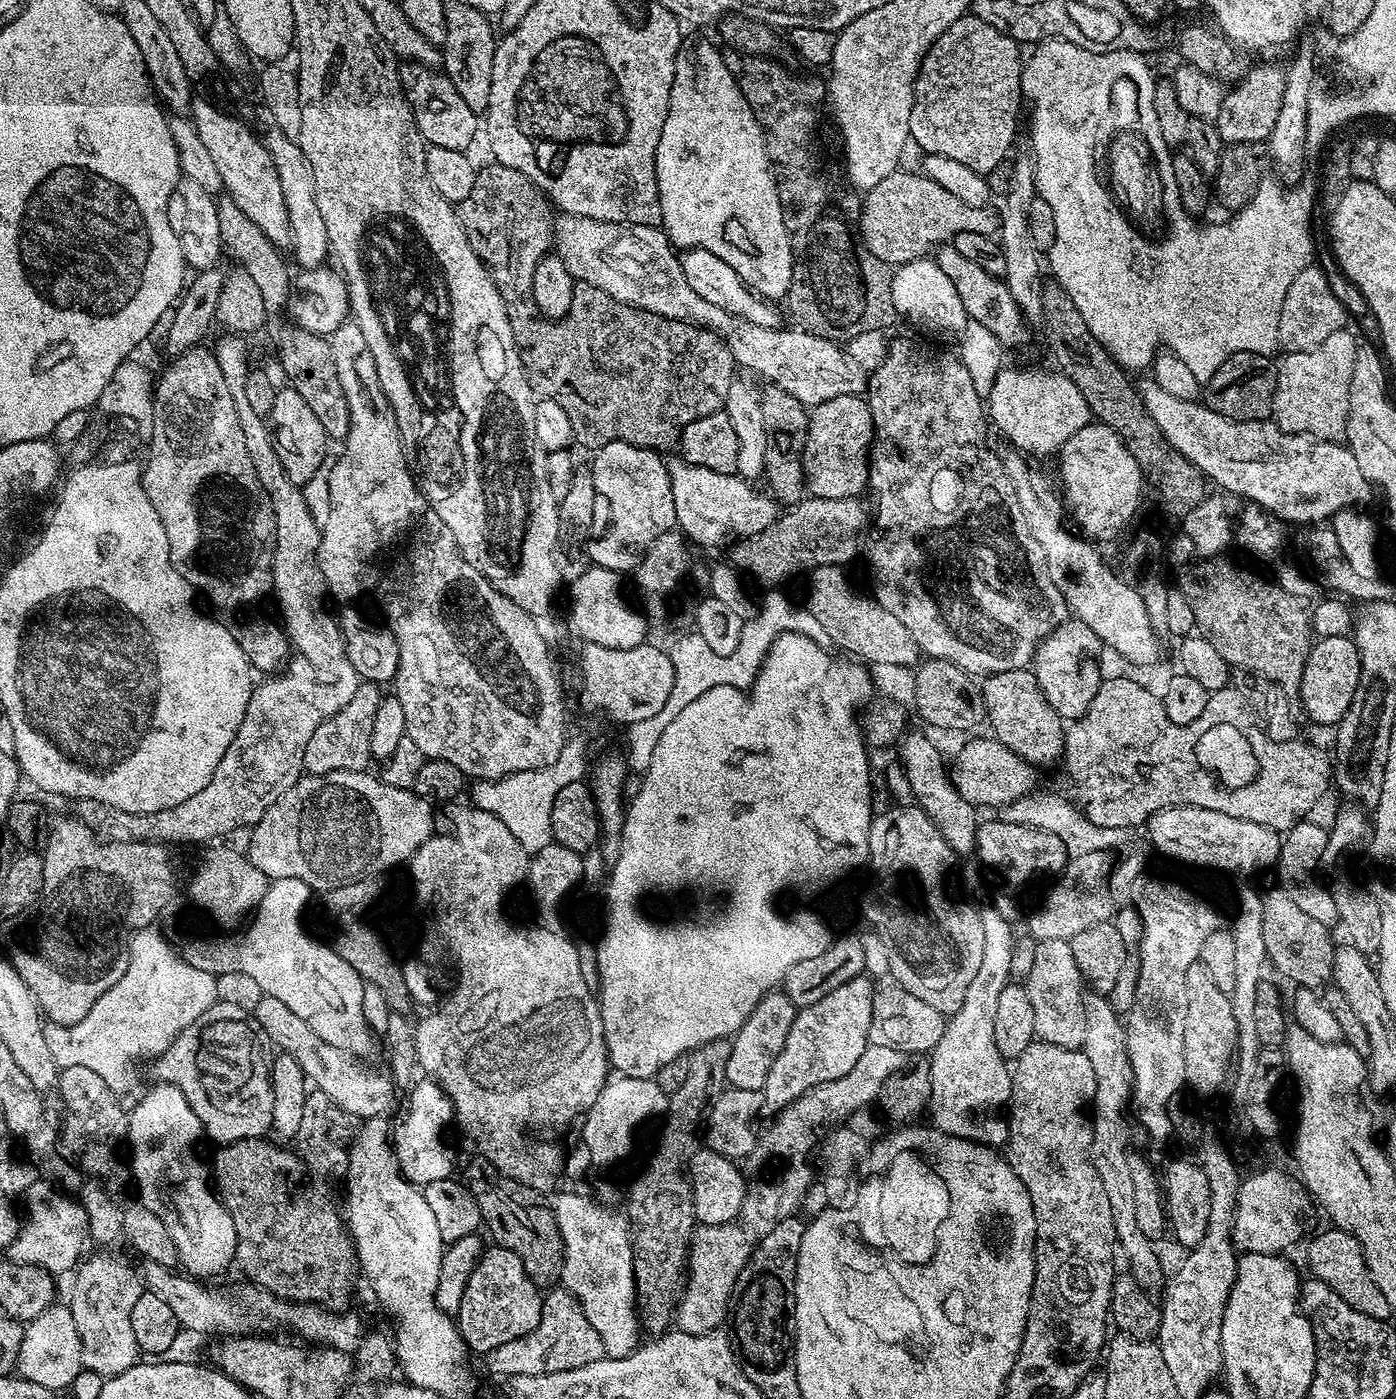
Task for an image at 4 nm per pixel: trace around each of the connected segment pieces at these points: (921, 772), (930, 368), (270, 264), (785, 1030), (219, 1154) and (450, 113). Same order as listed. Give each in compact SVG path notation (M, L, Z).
M905 731L899 741L900 755L898 761L904 768L904 776L909 780L910 790L915 796L919 808L931 815L936 821L938 830L950 842L950 846L958 854L971 853L976 842L977 809L962 794L957 792L953 777L944 769L944 760L936 749L936 744L924 732Z
M894 339L888 345L885 360L871 373L866 384L866 399L870 406L870 414L874 422L872 450L868 458L868 487L872 492L870 500L871 520L866 532L868 545L863 545L862 552L868 555L868 564L872 567L871 595L910 630L921 653L925 657L945 660L958 666L969 674L991 674L1005 672L1015 668L1028 668L1036 647L1044 641L1060 624L1069 619L1068 604L1062 598L1058 586L1050 582L1050 574L1046 566L1046 554L1042 554L1042 546L1034 542L1034 534L1024 522L1022 506L1018 504L1016 485L1010 482L1006 470L1002 466L997 449L987 448L988 440L984 435L990 432L990 424L986 419L986 404L982 393L974 386L970 378L970 370L966 370L964 361L955 351L939 352L936 348L923 348L912 340Z
M224 194L216 200L218 212L218 230L220 231L220 242L223 247L236 259L235 263L258 285L258 291L262 293L262 302L268 307L269 313L276 314L281 311L282 305L287 301L288 293L292 290L293 273L288 273L288 264L284 261L285 253L276 247L242 210L234 203L228 195Z
M773 990L766 992L754 1006L754 1010L746 1018L744 1025L737 1030L730 1040L730 1054L726 1058L726 1070L724 1079L733 1088L742 1090L761 1090L766 1082L766 1074L770 1074L770 1066L774 1066L774 1058L782 1054L786 1046L786 1034L790 1034L790 1026L794 1026L794 1018L798 1011L798 1006L783 990Z
M257 1138L255 1140L238 1140L233 1144L225 1144L217 1147L216 1157L210 1160L210 1176L214 1181L215 1191L220 1197L220 1201L224 1203L224 1209L230 1214L230 1218L234 1222L234 1234L236 1235L236 1258L235 1267L241 1268L245 1272L247 1279L251 1283L264 1288L268 1292L273 1292L275 1296L281 1296L284 1300L293 1302L309 1302L312 1304L323 1304L325 1308L329 1308L332 1312L343 1312L349 1307L348 1304L352 1300L352 1279L358 1276L358 1261L356 1259L356 1246L346 1227L345 1217L336 1209L336 1204L332 1200L327 1200L318 1189L312 1185L313 1177L310 1175L309 1169L304 1169L305 1161L297 1156L295 1151L286 1149L279 1143L273 1142L268 1138Z
M404 62L400 64L400 81L420 137L425 142L434 147L446 147L447 150L463 152L470 149L472 139L476 136L478 113L466 106L465 99L458 94L453 82L443 71L426 64Z

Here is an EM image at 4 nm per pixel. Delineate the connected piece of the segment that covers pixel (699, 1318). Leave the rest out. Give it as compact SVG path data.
M739 1223L701 1224L692 1231L692 1247L688 1258L687 1271L690 1275L676 1301L674 1324L686 1334L706 1334L717 1331L720 1324L729 1319L734 1282L742 1274L742 1266L750 1258L754 1240L749 1229Z

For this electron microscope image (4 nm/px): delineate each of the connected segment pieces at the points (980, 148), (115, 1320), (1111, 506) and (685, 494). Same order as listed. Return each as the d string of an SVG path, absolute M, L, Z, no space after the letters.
M971 14L963 16L958 22L954 22L944 31L939 38L930 46L930 50L924 55L920 62L920 72L916 75L916 93L914 94L914 110L910 110L910 140L913 145L917 144L921 148L921 153L930 155L942 155L944 158L952 158L957 162L962 162L965 166L970 166L971 170L981 174L987 174L994 170L994 166L1005 163L1009 159L1008 151L1012 148L1012 143L1016 140L1016 115L1020 112L1020 73L1022 71L1022 56L1020 60L1021 45L1017 44L1014 38L1002 34L1002 30L994 30L987 22L982 22L982 18Z
M90 1256L75 1269L70 1307L81 1339L83 1367L97 1372L100 1378L107 1378L122 1374L137 1363L138 1349L130 1326L130 1313L140 1297L142 1281L139 1271L120 1256Z
M1089 422L1086 426L1082 426L1082 430L1078 430L1078 434L1074 434L1074 438L1063 444L1058 459L1060 459L1060 480L1064 483L1062 499L1071 519L1072 516L1076 519L1075 527L1093 542L1114 539L1135 518L1136 511L1140 508L1140 495L1143 494L1144 488L1146 489L1144 471L1138 466L1134 454L1130 454L1120 435L1110 430L1110 426Z
M683 458L675 459L667 461L670 490L674 490L676 523L689 541L728 546L758 534L758 530L766 530L766 526L775 522L778 515L777 501L768 494L759 496L749 481L741 480L735 474L718 474L714 470L706 470L706 466L694 466Z

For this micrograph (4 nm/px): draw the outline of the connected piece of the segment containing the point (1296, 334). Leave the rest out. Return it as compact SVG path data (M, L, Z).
M1313 262L1298 270L1294 282L1290 282L1290 290L1286 290L1286 298L1282 302L1282 314L1278 318L1278 338L1280 348L1285 353L1314 350L1314 346L1326 342L1326 338L1330 338L1334 330L1346 327L1344 304L1340 301L1339 294L1332 289L1327 274L1318 264Z

